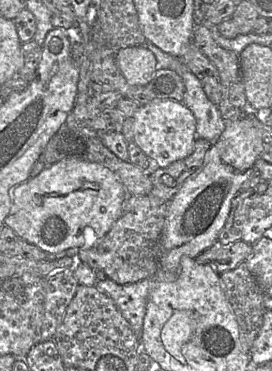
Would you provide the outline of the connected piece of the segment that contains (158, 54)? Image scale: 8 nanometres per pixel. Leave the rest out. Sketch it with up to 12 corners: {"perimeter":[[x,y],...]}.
{"perimeter":[[152,43],[157,69],[172,70],[185,86],[183,103],[196,118],[196,139],[214,143],[226,122],[201,80],[181,58]]}

